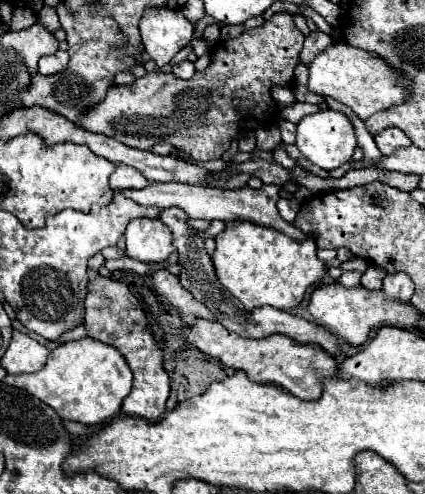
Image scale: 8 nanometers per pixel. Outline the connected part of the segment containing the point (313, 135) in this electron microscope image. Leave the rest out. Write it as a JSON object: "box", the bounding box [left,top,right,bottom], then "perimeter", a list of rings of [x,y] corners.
{"box":[296,110,356,170],"perimeter":[[[320,110],[316,114],[304,116],[298,124],[298,140],[296,140],[298,150],[302,156],[306,156],[312,164],[324,168],[324,170],[334,170],[344,162],[350,162],[354,150],[356,150],[356,136],[350,120],[336,110]]]}

